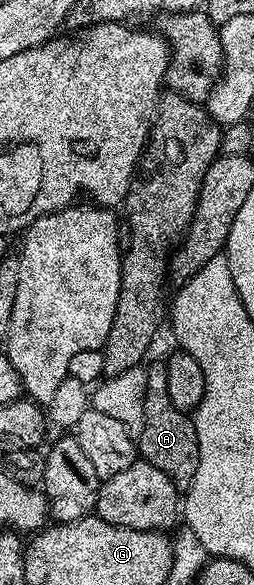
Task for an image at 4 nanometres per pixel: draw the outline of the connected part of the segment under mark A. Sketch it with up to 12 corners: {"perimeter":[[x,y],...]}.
{"perimeter":[[149,366],[141,460],[190,488],[200,463],[193,420]]}

